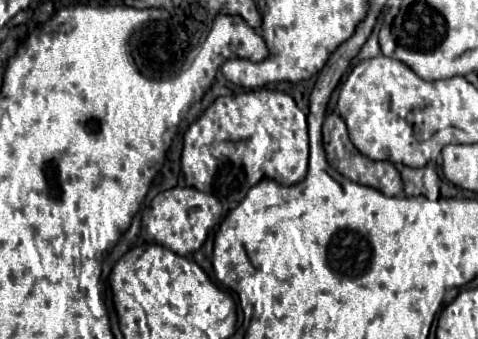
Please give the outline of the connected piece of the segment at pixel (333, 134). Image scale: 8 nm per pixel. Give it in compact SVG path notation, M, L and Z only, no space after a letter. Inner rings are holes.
M330 113L324 121L324 127L322 127L322 135L324 135L324 149L326 149L326 155L328 155L328 163L332 165L332 169L336 169L338 173L342 173L344 177L348 177L350 181L356 181L356 183L362 183L362 185L368 185L368 187L376 187L380 189L384 195L398 195L404 191L404 185L402 185L402 179L400 179L400 173L398 169L394 167L392 161L372 161L368 159L366 155L362 155L350 141L348 137L348 129L346 129L346 123L336 115L336 113ZM388 173L388 187L382 187L382 179L384 175Z

